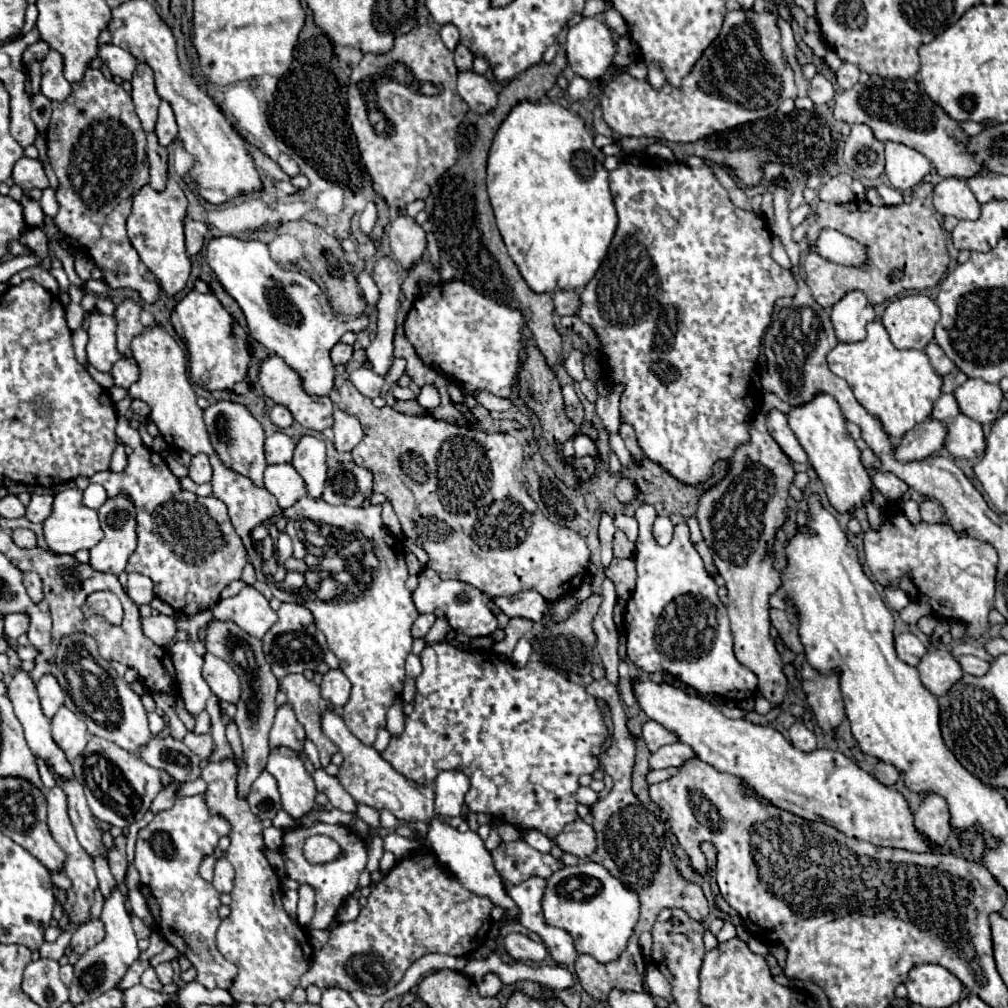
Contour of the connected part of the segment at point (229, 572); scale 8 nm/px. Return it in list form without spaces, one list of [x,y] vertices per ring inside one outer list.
[[[126,415],[118,417],[116,437],[132,447],[128,467],[122,473],[96,473],[90,481],[100,483],[108,497],[126,493],[136,503],[138,547],[130,555],[126,571],[150,577],[156,597],[176,611],[194,615],[212,609],[220,601],[222,589],[240,579],[246,565],[246,549],[232,529],[226,505],[216,497],[198,497],[184,491],[166,461],[144,447]]]

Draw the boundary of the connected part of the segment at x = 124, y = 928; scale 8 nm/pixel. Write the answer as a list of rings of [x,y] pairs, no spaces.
[[[114,889],[112,897],[104,901],[104,909],[102,909],[100,919],[106,925],[106,937],[100,943],[96,943],[92,949],[82,953],[74,965],[76,981],[70,983],[70,1001],[74,1005],[90,1001],[108,989],[116,989],[118,981],[124,979],[124,973],[128,971],[128,967],[140,957],[140,949],[136,945],[138,939],[132,931],[130,917],[128,917],[128,911],[124,907],[124,897],[120,895],[118,889]]]

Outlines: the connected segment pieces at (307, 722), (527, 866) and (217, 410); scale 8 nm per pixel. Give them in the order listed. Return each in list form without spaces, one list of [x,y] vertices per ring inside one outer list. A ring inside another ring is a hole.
[[[296,673],[280,679],[280,691],[286,695],[286,703],[292,705],[296,719],[302,723],[306,737],[316,745],[322,765],[326,767],[338,749],[332,745],[332,741],[328,741],[328,737],[324,737],[324,731],[320,729],[320,687]]]
[[[522,839],[514,843],[500,843],[492,851],[492,859],[494,859],[494,867],[498,869],[500,877],[504,881],[510,881],[512,885],[526,881],[528,877],[548,879],[552,877],[552,873],[564,867],[560,859],[552,857],[550,853],[544,855],[528,847],[528,843]]]
[[[218,401],[204,409],[204,423],[208,427],[212,447],[216,449],[216,455],[220,457],[220,461],[228,465],[228,469],[232,469],[234,473],[248,477],[256,487],[264,487],[264,469],[268,467],[264,457],[266,435],[262,425],[252,417],[252,413],[244,405]]]

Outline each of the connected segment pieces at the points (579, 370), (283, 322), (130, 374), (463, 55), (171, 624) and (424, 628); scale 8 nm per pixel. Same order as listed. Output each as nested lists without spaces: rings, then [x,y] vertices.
[[[576,349],[576,351],[568,353],[568,357],[566,357],[566,371],[576,381],[584,379],[584,351]]]
[[[216,237],[206,247],[206,259],[222,287],[242,307],[250,335],[262,343],[270,353],[284,359],[288,367],[298,371],[304,379],[304,389],[312,395],[334,393],[334,363],[330,349],[346,331],[364,331],[370,325],[368,315],[354,321],[340,323],[332,313],[324,291],[310,277],[300,271],[280,269],[260,241],[240,241],[236,237]]]
[[[124,357],[118,363],[114,363],[112,377],[118,387],[128,389],[132,383],[136,383],[140,379],[140,367],[136,365],[134,357]]]
[[[458,43],[458,45],[456,45],[456,51],[454,51],[454,61],[456,61],[458,71],[468,71],[468,69],[472,69],[474,55],[472,55],[472,51],[470,51],[466,45]]]
[[[152,615],[148,619],[142,619],[144,633],[160,647],[166,647],[168,641],[176,635],[176,621],[168,615]]]
[[[432,613],[420,615],[420,617],[414,621],[414,625],[412,625],[412,635],[414,635],[414,637],[424,637],[424,635],[430,631],[430,627],[434,625],[434,621],[436,621],[436,615],[432,615]]]

